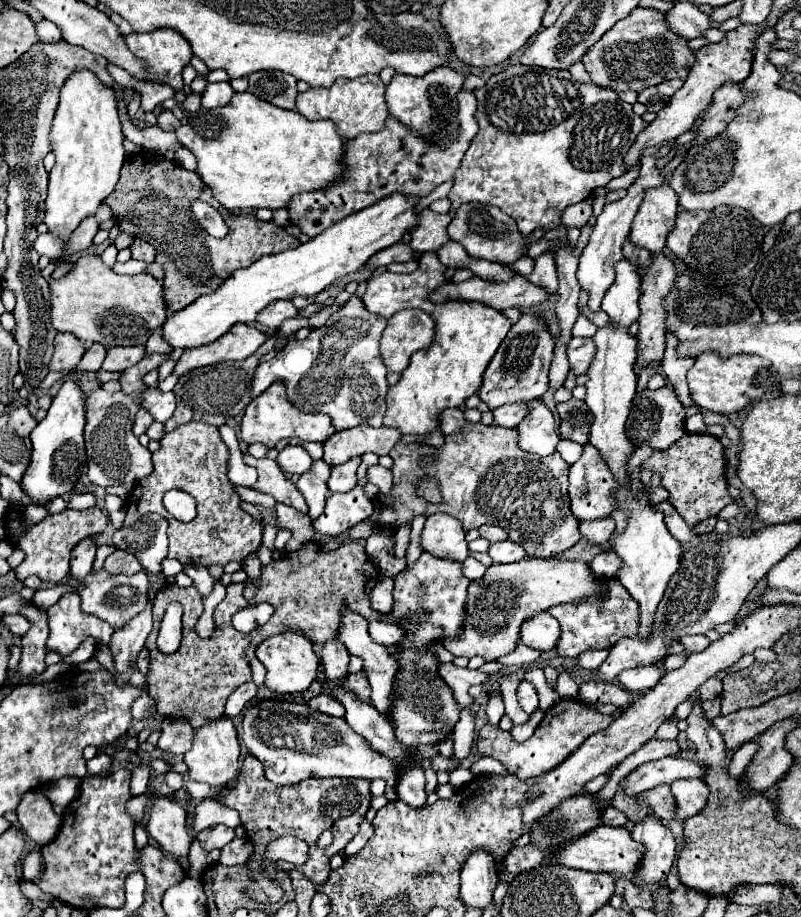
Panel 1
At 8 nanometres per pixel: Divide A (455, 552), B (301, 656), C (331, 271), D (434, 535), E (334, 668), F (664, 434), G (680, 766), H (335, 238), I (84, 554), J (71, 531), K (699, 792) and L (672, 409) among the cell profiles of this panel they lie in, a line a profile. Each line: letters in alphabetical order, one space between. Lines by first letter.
A D
B
C H
E
F L
G
I
J
K

